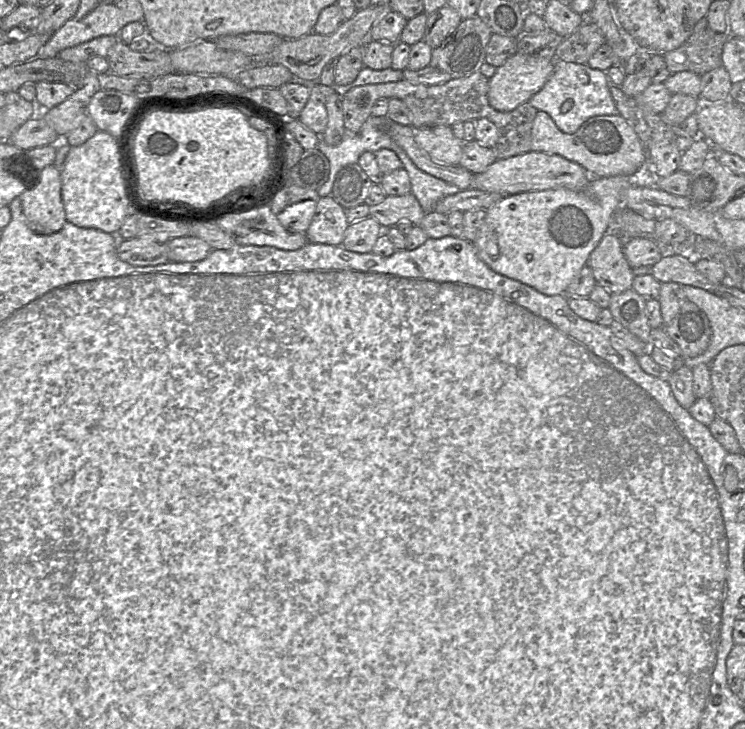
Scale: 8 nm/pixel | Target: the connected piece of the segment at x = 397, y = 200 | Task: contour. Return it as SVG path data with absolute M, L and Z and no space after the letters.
M410 192L404 196L386 196L379 204L369 204L370 216L385 230L401 220L409 220L414 226L422 221L425 212Z

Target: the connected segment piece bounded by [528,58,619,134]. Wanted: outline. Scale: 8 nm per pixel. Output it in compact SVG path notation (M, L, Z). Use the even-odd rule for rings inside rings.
M554 58L553 72L545 85L528 102L536 110L547 113L567 134L576 132L591 117L619 114L609 91L606 72L558 58Z

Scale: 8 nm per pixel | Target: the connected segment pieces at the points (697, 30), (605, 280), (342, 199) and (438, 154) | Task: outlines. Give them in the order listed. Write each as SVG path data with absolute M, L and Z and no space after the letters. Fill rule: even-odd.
M706 16L702 17L681 46L663 53L669 72L691 71L702 76L723 66L722 50L728 36L728 33L714 32Z
M607 232L591 253L587 266L593 272L597 285L611 294L632 289L635 275L622 251L620 239Z
M357 163L350 164L337 173L331 197L345 210L348 210L368 201L372 185L372 181Z
M435 126L414 129L414 140L435 162L459 165L463 141L457 139L451 127Z

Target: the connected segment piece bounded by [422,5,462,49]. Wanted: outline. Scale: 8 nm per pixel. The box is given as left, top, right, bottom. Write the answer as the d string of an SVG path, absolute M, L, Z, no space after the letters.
M445 5L428 15L426 30L422 40L434 49L440 46L457 29L461 21L462 18L458 12Z

